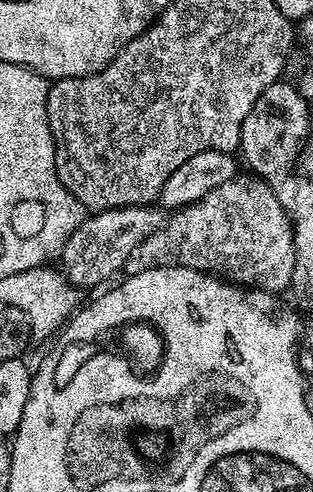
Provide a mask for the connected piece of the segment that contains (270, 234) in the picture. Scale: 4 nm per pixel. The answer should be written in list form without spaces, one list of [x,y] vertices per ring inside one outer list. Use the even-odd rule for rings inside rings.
[[[236,175],[234,180],[217,186],[217,190],[209,190],[209,194],[205,194],[205,198],[193,202],[188,208],[174,211],[167,219],[164,219],[160,228],[155,230],[153,234],[149,234],[149,238],[145,238],[145,242],[141,242],[141,246],[137,246],[137,250],[133,250],[133,254],[129,254],[129,258],[125,258],[123,272],[127,276],[132,276],[133,274],[145,274],[145,270],[157,270],[158,268],[188,268],[189,270],[218,276],[244,288],[260,288],[262,292],[274,292],[276,294],[283,294],[283,291],[286,293],[291,287],[291,275],[295,265],[295,231],[291,229],[291,220],[287,217],[287,211],[281,206],[281,202],[277,202],[277,194],[271,189],[271,185],[254,175],[246,175]]]

